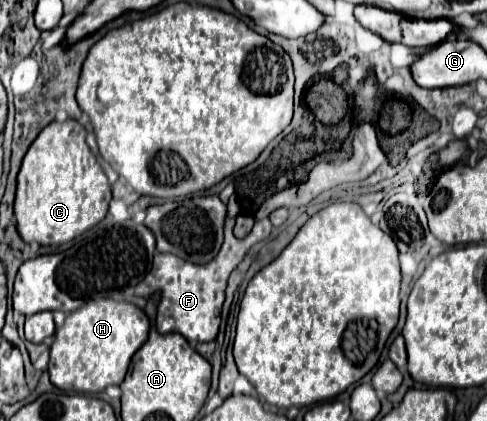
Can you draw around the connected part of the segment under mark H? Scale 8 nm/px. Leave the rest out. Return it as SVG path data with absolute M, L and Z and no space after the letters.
M113 294L110 298L94 298L92 304L84 304L84 308L66 316L64 324L56 328L54 342L50 346L50 382L66 392L80 392L80 394L98 394L110 384L120 384L128 370L130 358L134 352L146 342L150 330L150 322L146 314L128 302L114 302Z

